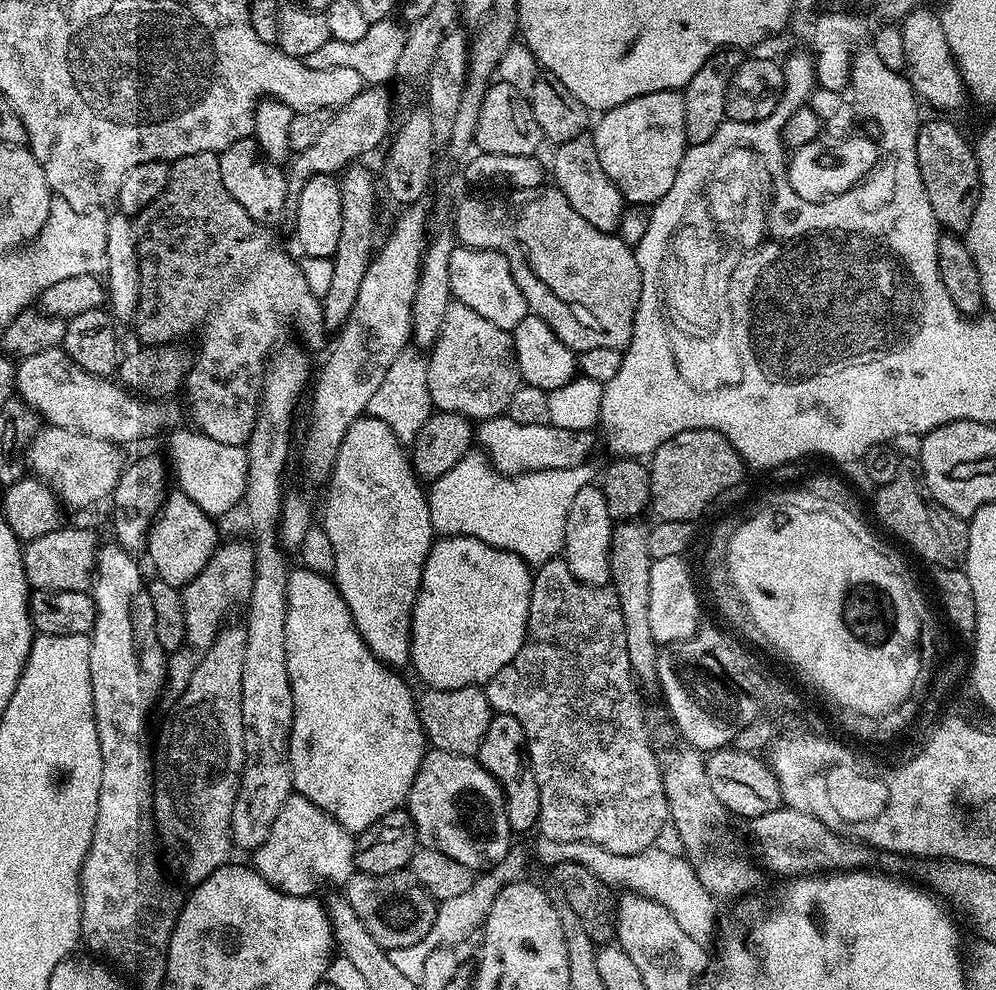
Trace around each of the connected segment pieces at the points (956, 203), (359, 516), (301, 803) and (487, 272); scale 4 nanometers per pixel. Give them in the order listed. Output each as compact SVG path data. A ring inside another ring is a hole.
M925 119L916 135L916 161L918 170L922 174L922 182L926 186L926 194L930 198L930 210L934 210L936 224L941 229L957 234L967 233L970 218L974 218L974 210L980 201L980 167L976 161L976 149L971 139L967 140L954 125L951 119Z
M367 414L358 417L350 430L346 430L330 473L331 482L322 527L334 546L334 583L340 589L368 649L382 663L396 670L403 669L403 664L405 667L412 658L412 611L420 593L424 563L434 543L425 489L412 469L405 445L395 436L394 430Z
M297 792L289 795L283 803L270 834L262 846L253 849L252 856L253 868L288 896L313 895L319 880L342 886L356 871L356 842L353 833Z
M456 246L450 254L449 272L453 297L459 303L470 306L470 310L482 314L482 318L494 322L494 326L511 330L518 326L518 322L522 322L524 316L529 315L526 298L522 290L518 290L510 262L502 253Z

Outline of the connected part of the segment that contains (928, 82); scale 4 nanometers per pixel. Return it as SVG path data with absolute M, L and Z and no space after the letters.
M917 6L904 17L899 29L902 42L906 46L906 58L908 59L906 75L917 97L925 105L928 103L941 108L944 111L941 113L944 114L952 114L948 112L962 107L964 100L966 101L964 79L960 76L956 59L952 57L952 51L946 42L946 34L940 25L939 15L934 14L928 8Z

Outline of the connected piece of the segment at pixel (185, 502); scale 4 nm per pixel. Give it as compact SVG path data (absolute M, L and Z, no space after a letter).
M169 491L160 515L152 525L152 533L148 536L146 556L147 559L152 559L152 564L156 567L155 575L177 590L183 589L216 553L216 524L217 521L207 516L202 506L198 506L198 502L194 502L185 492Z

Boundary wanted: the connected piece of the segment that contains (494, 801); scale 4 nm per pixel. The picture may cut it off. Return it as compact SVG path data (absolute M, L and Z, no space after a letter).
M437 748L425 751L418 774L408 791L406 810L416 827L417 841L423 847L438 850L446 854L446 858L454 858L454 862L462 862L462 866L471 868L473 873L479 874L498 866L513 851L514 833L506 818L504 791L500 783L480 765L479 759L450 754Z

